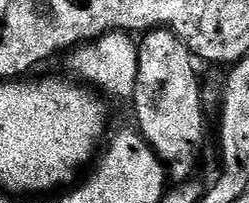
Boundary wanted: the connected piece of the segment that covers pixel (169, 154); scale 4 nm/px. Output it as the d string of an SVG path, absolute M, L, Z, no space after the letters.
M154 28L139 37L136 49L138 74L136 85L130 97L132 108L136 111L136 124L144 141L156 153L164 165L167 175L173 181L184 182L196 168L200 160L200 151L204 148L204 100L200 97L200 76L196 73L197 65L189 48L180 41L170 28Z

